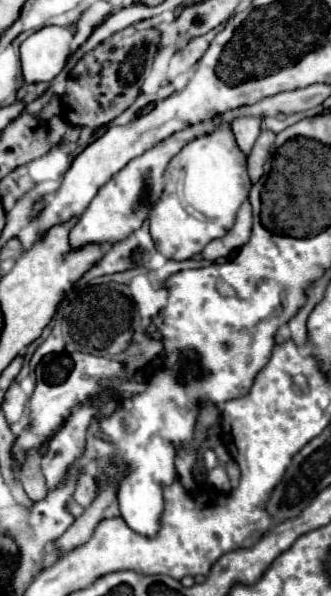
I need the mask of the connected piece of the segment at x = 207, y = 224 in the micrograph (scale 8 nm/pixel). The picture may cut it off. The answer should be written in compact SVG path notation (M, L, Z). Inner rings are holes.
M222 125L214 133L206 137L194 139L188 147L184 147L175 155L169 163L166 171L166 189L160 197L160 201L150 211L150 233L156 243L156 249L174 261L184 261L194 255L198 255L212 239L224 237L226 231L232 227L236 211L244 199L248 199L248 191L252 187L248 179L246 159L240 155L240 149L234 145L234 139L230 135L230 127Z

